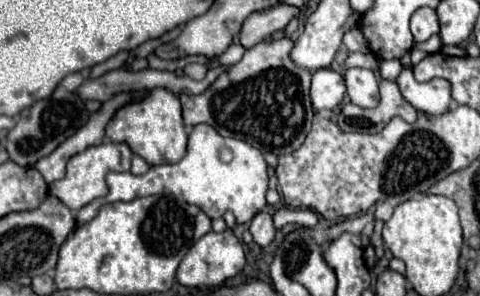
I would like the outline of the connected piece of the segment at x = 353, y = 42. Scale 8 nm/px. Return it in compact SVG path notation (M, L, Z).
M357 27L349 29L349 31L343 35L343 43L345 43L345 47L347 47L349 51L369 51L369 49L367 49L367 41L363 39L363 33L361 33Z

